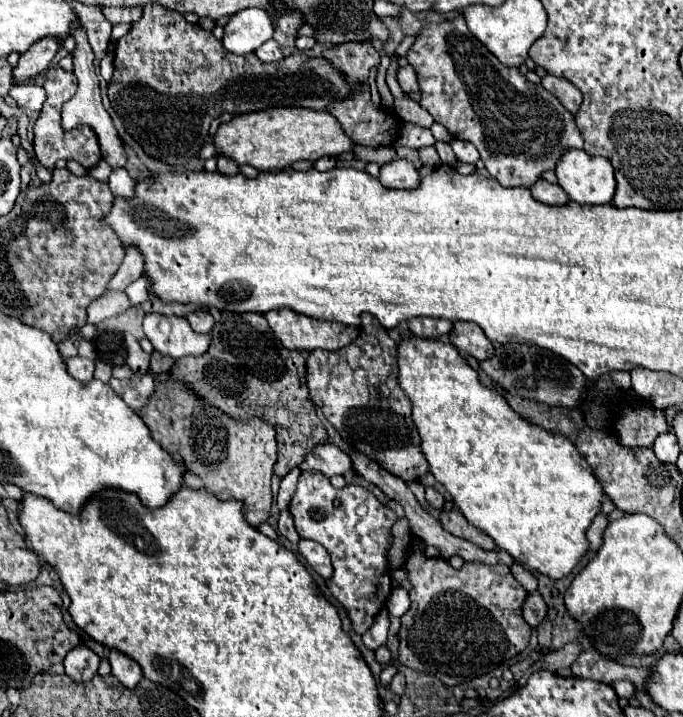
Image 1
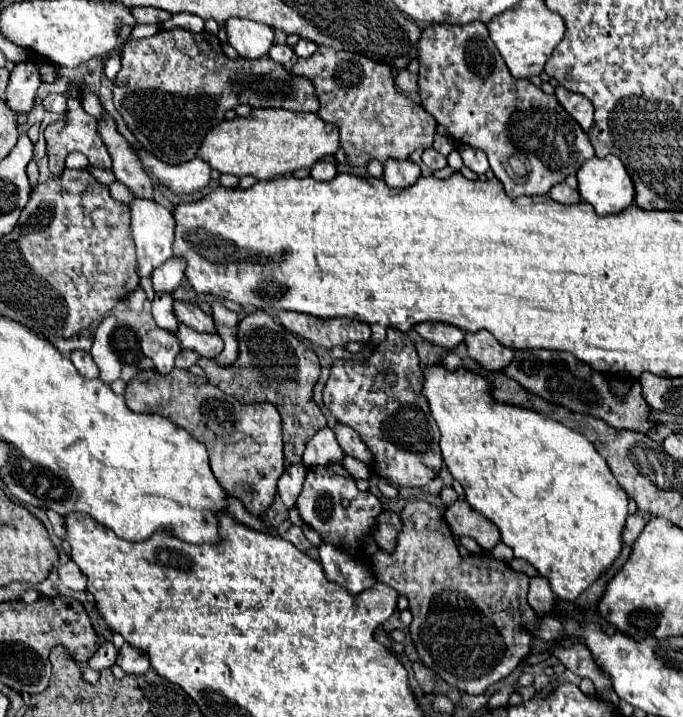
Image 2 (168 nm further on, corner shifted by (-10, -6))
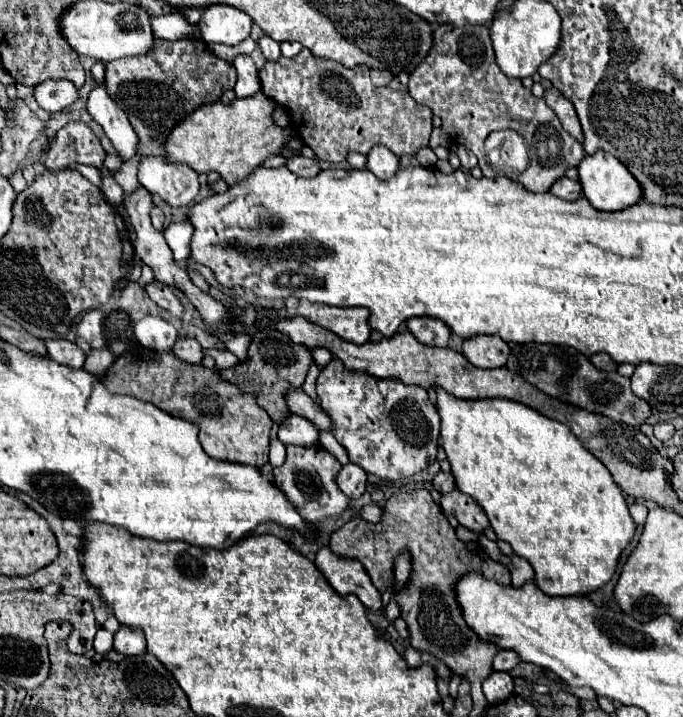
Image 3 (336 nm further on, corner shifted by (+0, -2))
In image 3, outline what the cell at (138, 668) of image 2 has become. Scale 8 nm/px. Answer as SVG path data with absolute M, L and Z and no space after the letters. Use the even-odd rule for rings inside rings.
M121 626L119 632L115 634L115 642L113 642L115 650L125 654L125 656L137 656L145 652L145 636L139 628L129 628L129 626Z

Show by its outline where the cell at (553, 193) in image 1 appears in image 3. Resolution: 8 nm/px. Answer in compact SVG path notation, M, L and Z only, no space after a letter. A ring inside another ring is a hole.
M567 176L559 178L553 186L551 186L551 192L563 200L577 200L583 196L581 192L581 184L575 182L575 180L569 180Z

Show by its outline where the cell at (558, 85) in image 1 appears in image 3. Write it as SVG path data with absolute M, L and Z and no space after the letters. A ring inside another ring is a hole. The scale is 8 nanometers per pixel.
M557 88L547 90L543 98L545 98L547 106L557 114L557 118L559 118L561 124L563 124L563 128L565 128L577 142L583 142L581 124L579 124L579 118L577 118L577 114L575 114L573 104L571 104Z

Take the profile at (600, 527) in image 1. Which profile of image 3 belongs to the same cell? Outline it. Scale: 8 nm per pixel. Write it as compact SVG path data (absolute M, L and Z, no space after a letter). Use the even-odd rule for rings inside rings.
M633 504L629 510L631 510L631 516L633 516L635 524L637 524L637 530L641 532L641 528L645 524L645 518L647 518L647 508L643 504Z

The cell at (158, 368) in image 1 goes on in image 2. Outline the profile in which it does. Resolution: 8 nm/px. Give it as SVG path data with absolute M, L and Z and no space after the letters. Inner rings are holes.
M181 350L175 358L175 368L183 368L183 370L189 370L195 362L197 362L197 354L193 350Z

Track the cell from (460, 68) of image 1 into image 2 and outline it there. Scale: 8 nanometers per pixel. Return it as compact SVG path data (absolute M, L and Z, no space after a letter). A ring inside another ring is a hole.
M483 22L469 24L431 24L421 32L417 42L419 52L419 92L421 106L437 120L437 124L445 126L447 132L473 148L479 148L487 154L491 170L503 182L505 192L511 198L517 196L535 196L547 194L547 190L559 182L563 182L569 174L575 174L579 166L593 158L593 146L583 132L583 128L567 114L567 110L557 102L557 98L547 96L541 88L533 86L527 78L515 78L507 70L499 50ZM519 156L519 160L527 168L527 176L517 178L507 174L507 158Z

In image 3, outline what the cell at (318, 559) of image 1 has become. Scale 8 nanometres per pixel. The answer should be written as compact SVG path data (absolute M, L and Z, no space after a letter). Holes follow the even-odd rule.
M323 546L317 552L315 566L323 572L339 596L355 594L365 604L365 608L371 608L375 612L383 608L381 592L375 590L371 578L365 574L359 562L345 562L345 558L335 558L335 554Z

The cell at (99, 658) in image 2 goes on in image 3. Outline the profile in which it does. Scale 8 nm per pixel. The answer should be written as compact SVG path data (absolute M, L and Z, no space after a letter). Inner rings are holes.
M99 628L95 634L95 652L103 654L103 652L111 650L111 646L113 646L113 634L107 632L105 628Z

